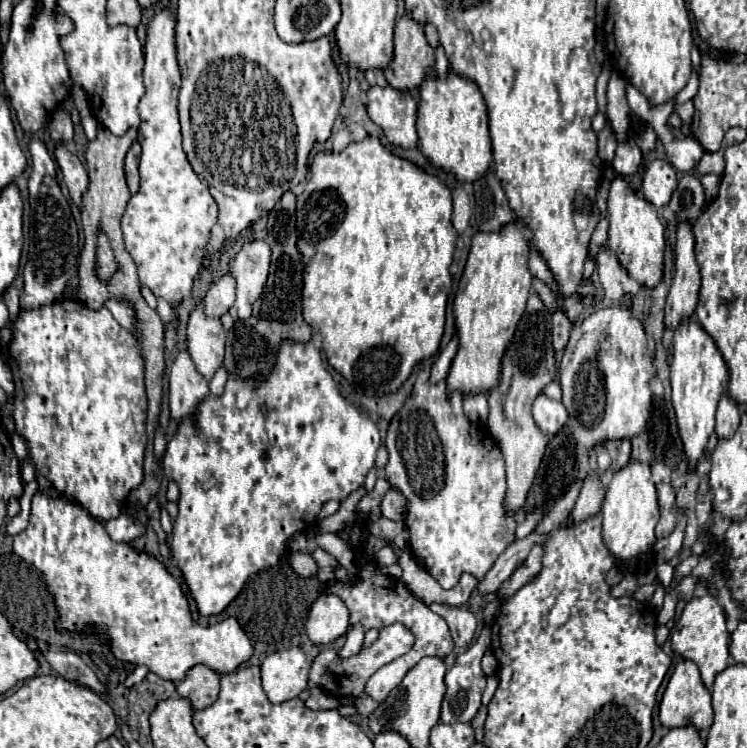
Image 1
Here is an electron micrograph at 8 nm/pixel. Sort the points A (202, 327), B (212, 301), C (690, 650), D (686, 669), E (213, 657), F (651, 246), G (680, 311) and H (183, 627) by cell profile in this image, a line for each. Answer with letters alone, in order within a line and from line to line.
A
B
C
D
E H
F
G

